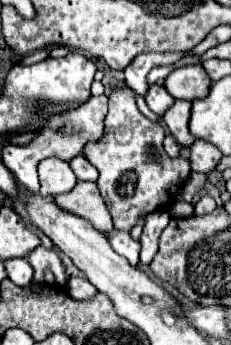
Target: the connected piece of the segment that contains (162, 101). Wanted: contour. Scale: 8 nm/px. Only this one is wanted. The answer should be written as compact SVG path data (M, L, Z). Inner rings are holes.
M159 85L149 87L149 93L145 95L145 101L147 101L149 109L157 115L163 115L175 103L175 99L165 91L165 87L159 87Z

